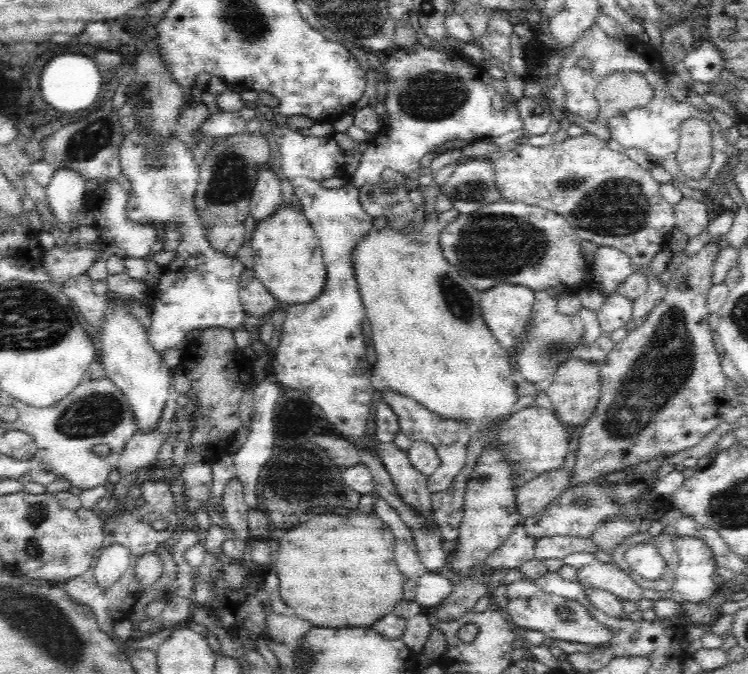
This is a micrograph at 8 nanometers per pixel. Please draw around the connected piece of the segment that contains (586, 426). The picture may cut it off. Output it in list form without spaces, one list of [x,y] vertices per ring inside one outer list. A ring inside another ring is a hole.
[[[720,236],[714,237],[713,242],[705,244],[696,254],[686,258],[676,269],[673,277],[669,280],[668,292],[662,302],[656,306],[655,310],[652,310],[645,318],[645,321],[637,326],[633,331],[630,331],[624,340],[615,344],[615,347],[609,352],[609,355],[604,362],[599,364],[600,367],[600,398],[594,414],[581,426],[580,428],[580,447],[577,449],[577,459],[573,466],[573,476],[571,478],[571,486],[576,484],[582,484],[582,482],[590,482],[603,478],[610,472],[616,472],[620,470],[626,470],[630,467],[639,465],[643,462],[662,460],[663,458],[674,456],[686,448],[692,448],[697,446],[703,438],[710,434],[714,428],[716,428],[722,421],[724,410],[727,405],[727,400],[731,397],[729,393],[729,386],[731,386],[730,380],[724,377],[722,373],[722,367],[720,366],[720,356],[714,347],[712,341],[712,329],[708,325],[707,310],[707,295],[710,288],[713,286],[711,281],[713,275],[713,266],[718,253],[722,250],[720,243]]]

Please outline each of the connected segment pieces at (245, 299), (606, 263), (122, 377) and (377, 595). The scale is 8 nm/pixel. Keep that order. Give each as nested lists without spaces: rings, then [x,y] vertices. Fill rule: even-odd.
[[[244,268],[240,274],[239,286],[239,300],[247,314],[261,318],[279,306],[276,298],[272,297],[261,280],[255,276],[252,268]]]
[[[598,245],[591,265],[591,289],[601,292],[605,297],[619,288],[620,282],[628,274],[632,274],[630,257],[613,246]]]
[[[109,304],[108,312],[103,329],[98,336],[99,342],[102,343],[100,355],[105,376],[128,401],[134,413],[136,431],[140,431],[141,434],[160,431],[158,426],[168,400],[168,388],[173,380],[170,375],[172,370],[166,367],[162,356],[152,349],[144,327],[125,308],[113,309],[113,304]]]
[[[372,508],[354,512],[348,516],[324,514],[310,518],[308,524],[300,524],[284,531],[278,540],[275,570],[279,578],[279,592],[289,608],[300,617],[322,629],[371,627],[373,622],[391,612],[403,599],[404,579],[395,559],[395,538],[388,525]]]

